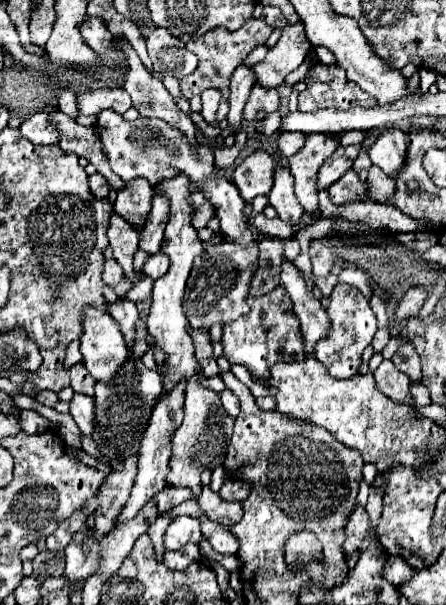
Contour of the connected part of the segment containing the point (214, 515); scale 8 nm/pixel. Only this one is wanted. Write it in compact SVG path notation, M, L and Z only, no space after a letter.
M210 486L202 488L202 492L196 498L196 502L200 504L202 512L210 520L216 520L218 524L232 526L234 522L238 522L242 518L242 504L240 502L226 502L226 500L222 500L218 492L210 490Z

